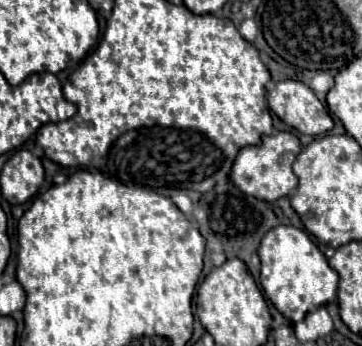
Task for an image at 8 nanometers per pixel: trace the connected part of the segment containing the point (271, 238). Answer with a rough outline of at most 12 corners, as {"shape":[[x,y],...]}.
{"shape":[[276,226],[260,284],[290,322],[336,300],[338,274],[310,236]]}

